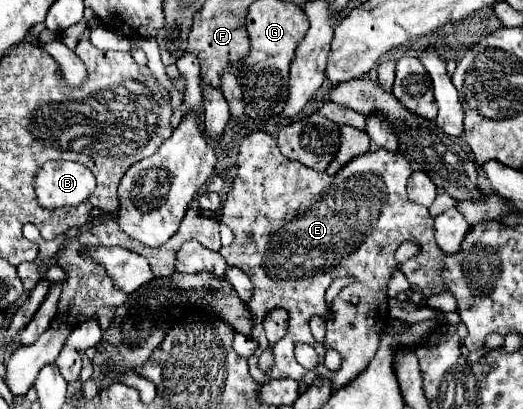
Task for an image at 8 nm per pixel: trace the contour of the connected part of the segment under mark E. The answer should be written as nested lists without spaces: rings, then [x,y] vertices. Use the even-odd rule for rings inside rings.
[[[255,131],[243,137],[239,155],[237,155],[237,177],[233,181],[233,189],[227,193],[221,209],[221,223],[225,223],[233,231],[233,243],[229,247],[223,247],[219,253],[229,265],[239,267],[249,275],[253,281],[253,299],[247,303],[255,317],[255,327],[251,331],[253,337],[261,341],[259,349],[249,357],[249,369],[255,381],[267,383],[269,379],[277,377],[291,377],[295,381],[303,381],[311,385],[317,377],[327,377],[333,385],[333,389],[339,389],[347,385],[351,379],[355,379],[375,357],[379,347],[379,335],[383,333],[383,317],[387,317],[387,285],[393,275],[393,271],[403,271],[411,286],[421,289],[423,295],[428,298],[432,295],[441,295],[447,291],[443,287],[443,279],[439,279],[439,271],[443,271],[443,251],[435,243],[433,237],[433,219],[427,211],[427,207],[417,205],[409,201],[405,185],[411,177],[413,169],[411,163],[399,153],[399,151],[373,151],[365,153],[361,157],[355,157],[351,163],[347,163],[337,175],[329,177],[327,173],[313,171],[297,161],[289,161],[281,155],[279,145],[275,137],[263,131]],[[403,241],[417,241],[421,245],[421,253],[405,263],[395,261],[395,251]],[[337,277],[353,277],[353,281],[339,291],[339,295],[327,303],[325,291]],[[351,297],[359,297],[357,305],[351,305]],[[273,309],[285,309],[289,315],[289,329],[283,339],[277,343],[269,343],[265,339],[265,331],[261,325],[261,313],[269,313]],[[313,315],[329,315],[329,327],[325,333],[325,343],[319,343],[313,339],[309,331],[309,321]],[[297,341],[309,343],[319,353],[319,365],[315,369],[303,369],[295,359],[295,345]],[[269,347],[275,359],[275,367],[271,373],[263,373],[257,365],[263,349]],[[327,349],[337,349],[343,357],[343,365],[339,371],[329,371],[323,365],[323,355]]]

